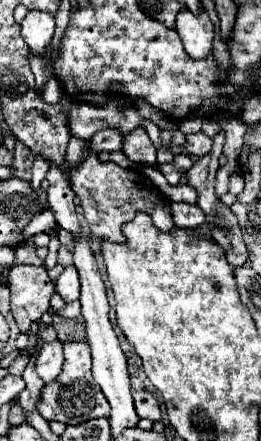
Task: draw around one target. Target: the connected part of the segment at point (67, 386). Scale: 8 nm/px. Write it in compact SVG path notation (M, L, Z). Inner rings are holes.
M66 341L62 373L42 389L42 405L38 405L38 411L44 419L48 421L56 419L66 425L80 425L82 421L88 421L88 419L110 417L110 403L106 401L102 389L94 385L90 367L92 367L90 345L86 341Z

